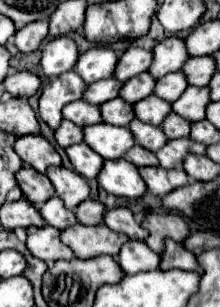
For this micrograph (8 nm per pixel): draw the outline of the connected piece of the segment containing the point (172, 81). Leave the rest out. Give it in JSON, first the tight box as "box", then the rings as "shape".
{"box":[154,72,188,102],"shape":[[[172,72],[172,74],[162,76],[160,80],[156,80],[154,96],[160,96],[168,102],[174,102],[186,88],[188,88],[188,82],[186,82],[184,74],[182,72]]]}

